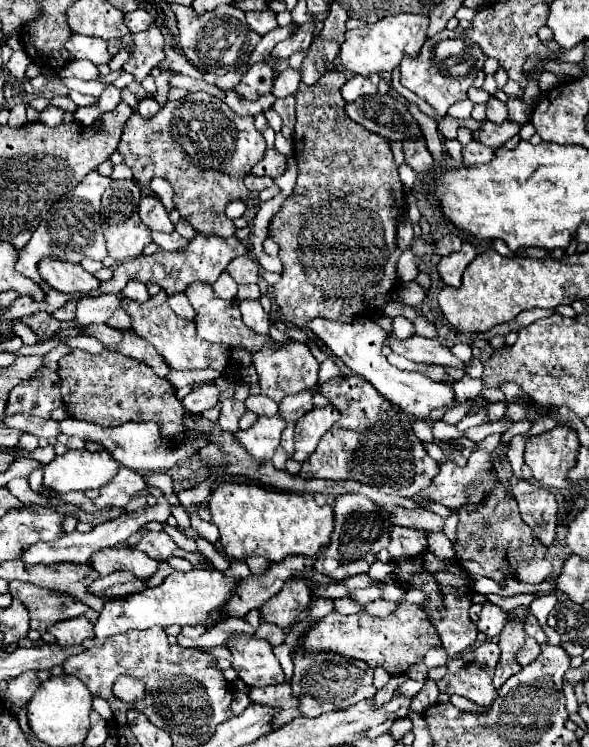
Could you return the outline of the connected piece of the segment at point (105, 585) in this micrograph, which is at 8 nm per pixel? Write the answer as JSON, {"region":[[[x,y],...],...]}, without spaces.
{"region":[[[113,571],[107,577],[99,577],[93,585],[91,591],[95,595],[103,597],[115,597],[115,595],[131,595],[131,593],[141,593],[147,589],[147,583],[137,579],[131,571]]]}

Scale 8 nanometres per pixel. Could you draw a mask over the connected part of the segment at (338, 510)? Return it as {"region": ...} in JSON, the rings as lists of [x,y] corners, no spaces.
{"region":[[[345,493],[335,497],[335,531],[331,535],[329,549],[317,557],[313,569],[331,577],[333,581],[345,581],[357,573],[367,573],[377,561],[375,555],[389,545],[389,533],[395,527],[389,513],[383,513],[375,503],[357,493]]]}

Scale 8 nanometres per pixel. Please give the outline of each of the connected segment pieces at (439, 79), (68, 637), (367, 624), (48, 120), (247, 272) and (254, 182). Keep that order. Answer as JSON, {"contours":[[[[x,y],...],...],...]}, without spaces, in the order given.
{"contours":[[[[425,45],[417,57],[405,57],[399,69],[401,85],[427,101],[441,115],[447,115],[453,103],[467,99],[467,89],[473,85],[473,73],[451,77],[439,71],[429,53],[429,45]]],[[[75,617],[75,619],[65,619],[47,629],[51,635],[55,635],[59,647],[69,647],[69,645],[81,645],[85,639],[93,639],[93,625],[85,617]]],[[[401,603],[389,617],[373,617],[365,611],[355,615],[341,615],[331,611],[323,619],[319,619],[299,641],[299,649],[303,655],[317,655],[317,653],[337,653],[349,659],[361,659],[369,663],[371,669],[383,667],[389,675],[401,675],[409,669],[409,665],[423,661],[427,649],[439,645],[439,635],[423,607],[413,603]]],[[[49,105],[49,107],[45,107],[39,113],[39,121],[45,123],[45,125],[49,125],[49,127],[57,127],[61,123],[61,119],[63,119],[63,111],[57,109],[55,105]]],[[[247,255],[235,257],[235,259],[227,265],[227,273],[229,273],[239,285],[257,283],[257,279],[259,279],[259,267],[257,267],[257,263],[255,263],[251,257],[247,257]]],[[[247,175],[245,177],[245,185],[249,187],[249,191],[261,191],[265,187],[273,187],[275,181],[269,177],[255,177],[255,175]]]]}

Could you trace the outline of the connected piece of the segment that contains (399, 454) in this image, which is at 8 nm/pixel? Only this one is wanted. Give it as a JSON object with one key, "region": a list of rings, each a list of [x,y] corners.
{"region":[[[339,377],[321,385],[321,395],[341,413],[341,419],[321,437],[315,453],[303,461],[303,479],[355,479],[383,493],[413,497],[429,487],[441,463],[429,457],[423,441],[411,431],[411,419],[361,377]]]}

